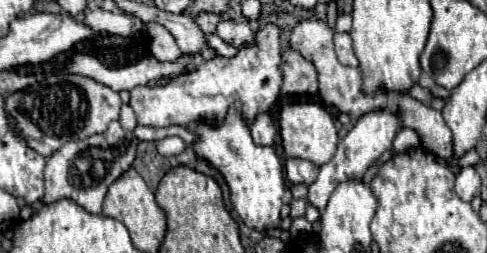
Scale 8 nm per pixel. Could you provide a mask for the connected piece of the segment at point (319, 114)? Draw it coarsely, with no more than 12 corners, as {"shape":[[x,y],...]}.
{"shape":[[290,103],[278,115],[288,157],[324,165],[338,145],[330,113]]}

